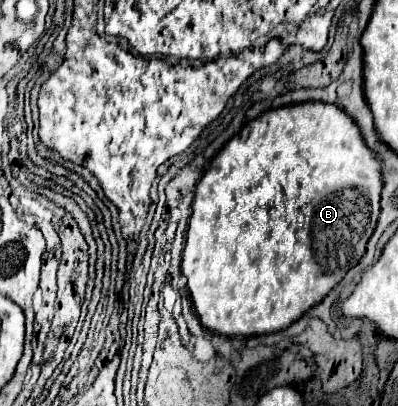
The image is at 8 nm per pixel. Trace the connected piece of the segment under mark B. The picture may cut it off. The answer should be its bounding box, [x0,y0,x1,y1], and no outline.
[182,102,380,336]

